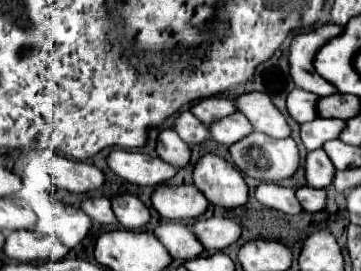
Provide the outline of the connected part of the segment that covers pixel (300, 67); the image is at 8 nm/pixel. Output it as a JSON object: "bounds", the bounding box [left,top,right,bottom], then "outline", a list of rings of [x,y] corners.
{"bounds":[290,25,342,97],"outline":[[[322,25],[310,33],[294,37],[290,47],[290,75],[300,89],[312,91],[320,97],[338,93],[338,89],[334,89],[334,85],[330,85],[314,69],[314,53],[318,53],[330,37],[338,37],[338,33],[342,33],[340,25]]]}

